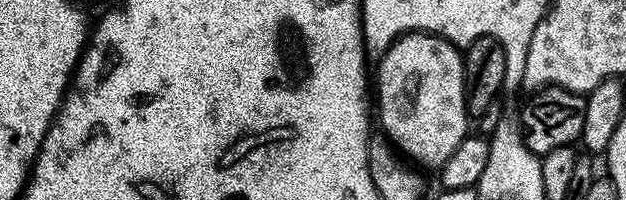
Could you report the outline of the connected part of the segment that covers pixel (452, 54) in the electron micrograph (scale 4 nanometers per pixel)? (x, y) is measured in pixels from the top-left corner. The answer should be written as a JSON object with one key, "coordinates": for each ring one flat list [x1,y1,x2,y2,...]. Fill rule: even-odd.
{"coordinates":[[408,32,392,42,380,60,383,60,379,64,379,124,383,127,380,128,382,135,408,161,424,169,438,169,469,134,463,89,463,52,445,37,435,36,432,32]]}

